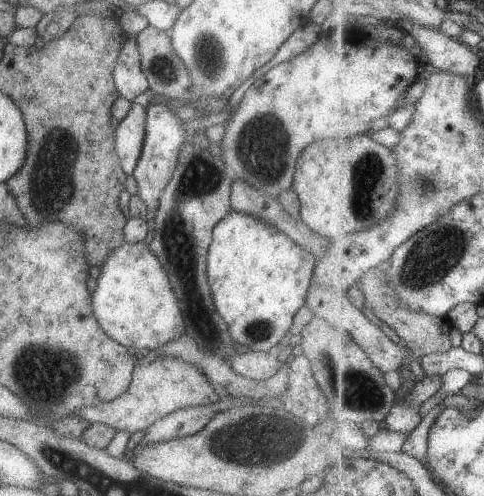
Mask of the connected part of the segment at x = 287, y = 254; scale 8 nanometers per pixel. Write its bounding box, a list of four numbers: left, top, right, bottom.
[205,211,316,352]

